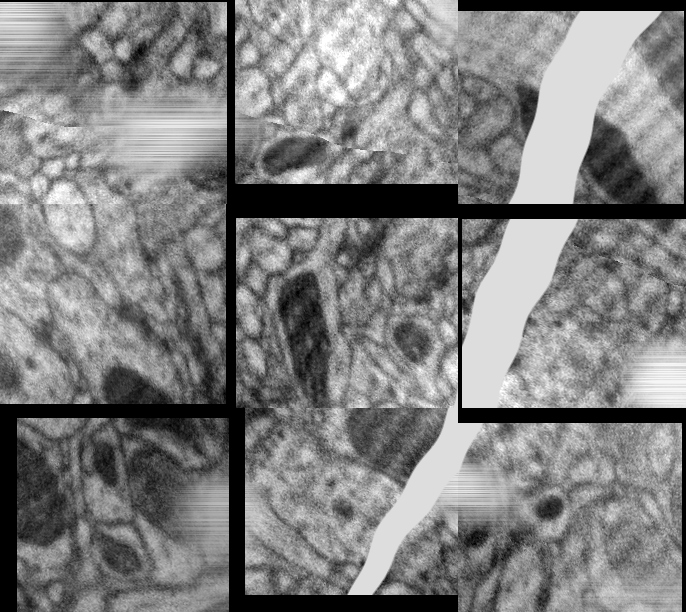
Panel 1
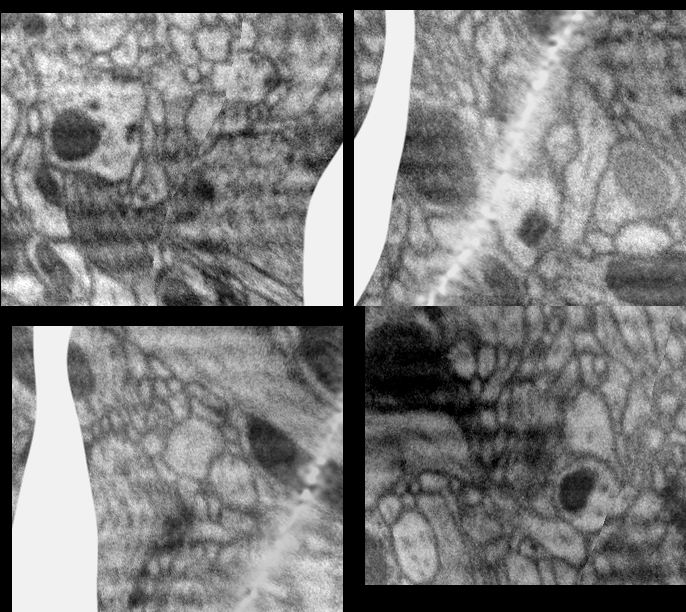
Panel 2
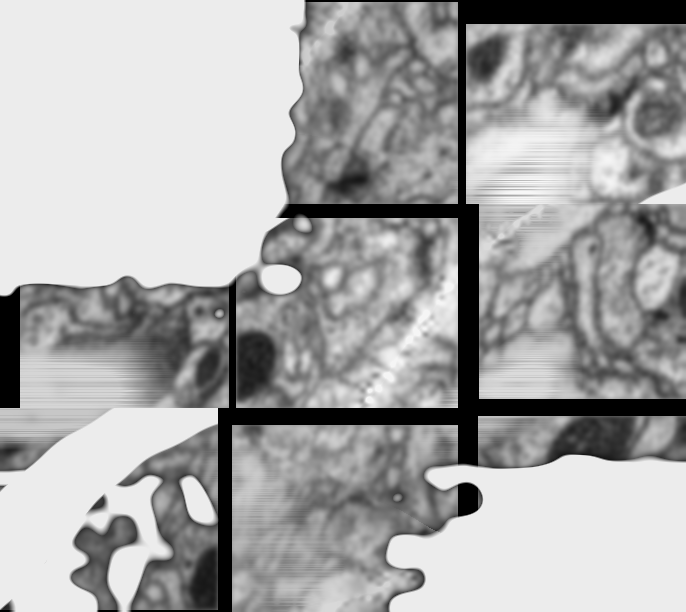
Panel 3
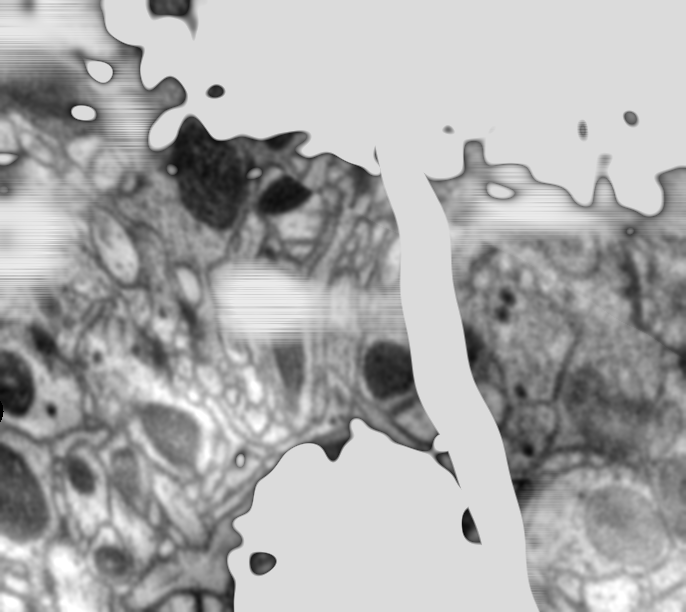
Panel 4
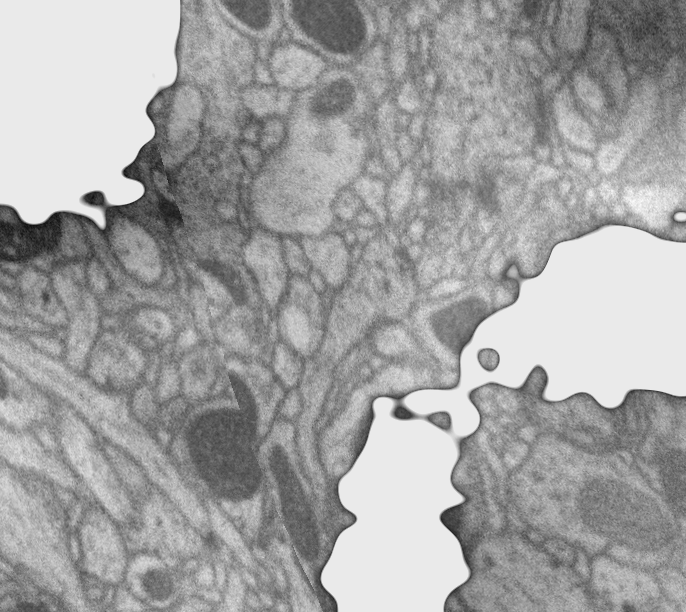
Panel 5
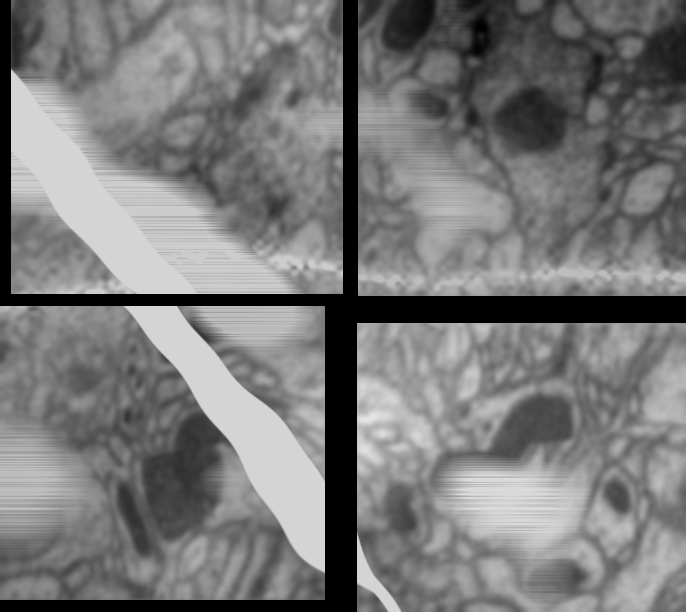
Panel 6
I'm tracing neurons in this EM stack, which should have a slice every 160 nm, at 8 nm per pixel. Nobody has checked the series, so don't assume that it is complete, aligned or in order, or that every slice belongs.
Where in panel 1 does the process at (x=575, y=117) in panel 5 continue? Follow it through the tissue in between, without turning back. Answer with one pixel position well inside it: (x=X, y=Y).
(x=510, y=157)

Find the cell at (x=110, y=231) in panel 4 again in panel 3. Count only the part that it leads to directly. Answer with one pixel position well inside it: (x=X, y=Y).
(x=654, y=276)

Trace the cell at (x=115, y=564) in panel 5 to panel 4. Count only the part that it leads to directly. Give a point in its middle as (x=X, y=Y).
(x=86, y=485)

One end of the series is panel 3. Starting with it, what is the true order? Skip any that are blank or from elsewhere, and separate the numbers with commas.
3, 2, 1, 4, 6, 5

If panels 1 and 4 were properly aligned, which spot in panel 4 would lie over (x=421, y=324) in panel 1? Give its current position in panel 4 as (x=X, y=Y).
(x=388, y=347)

